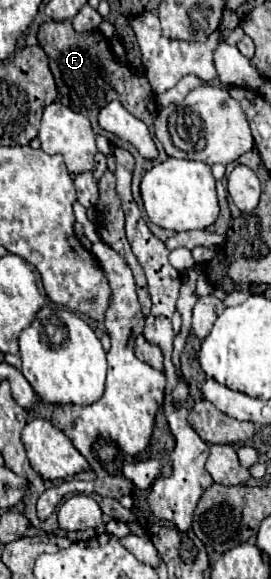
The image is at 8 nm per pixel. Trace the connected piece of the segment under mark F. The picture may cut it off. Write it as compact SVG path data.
M49 20L49 22L43 22L41 28L39 28L39 44L41 48L45 50L47 58L49 58L49 66L51 66L51 72L53 72L53 78L57 82L57 92L59 92L59 102L65 104L67 108L73 108L75 112L81 112L83 116L87 116L91 120L91 126L93 126L93 132L95 134L103 134L105 138L113 138L109 140L113 146L119 146L119 148L125 148L133 154L135 158L135 170L133 170L133 198L139 206L143 206L141 202L141 196L139 196L139 184L141 184L141 178L147 170L151 170L153 162L151 160L145 160L143 156L139 156L139 152L115 138L113 134L105 132L99 128L97 124L97 114L99 110L109 102L109 100L121 100L125 106L127 106L127 94L129 94L129 112L143 120L149 130L153 130L153 122L157 118L157 102L155 102L155 94L151 92L149 84L145 78L137 76L129 66L123 66L121 62L117 62L117 58L113 56L107 40L101 36L101 32L97 30L91 30L91 32L81 32L77 34L71 26L69 20L63 20L63 22L55 22L55 20Z

